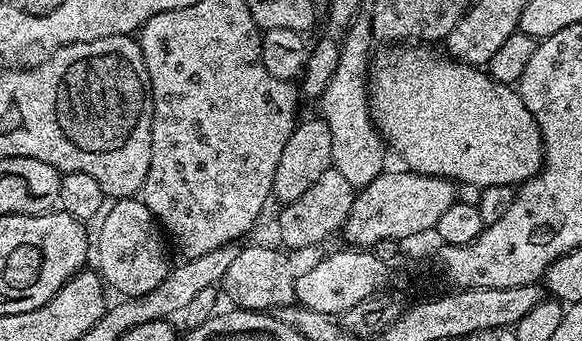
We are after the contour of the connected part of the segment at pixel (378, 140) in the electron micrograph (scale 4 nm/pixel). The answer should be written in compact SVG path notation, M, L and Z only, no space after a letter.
M351 29L346 32L339 46L337 69L333 69L333 77L325 87L325 93L319 96L318 114L329 125L329 134L333 137L333 157L331 165L334 171L341 173L345 181L356 189L362 189L380 175L385 169L383 158L389 155L389 148L382 135L371 122L369 106L369 60L372 58L370 34Z

